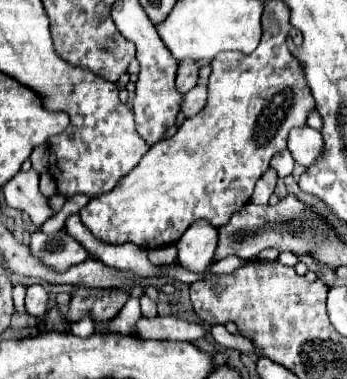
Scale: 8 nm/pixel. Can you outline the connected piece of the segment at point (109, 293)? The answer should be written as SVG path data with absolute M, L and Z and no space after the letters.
M75 288L71 294L71 310L67 320L77 322L87 312L95 322L109 320L117 316L117 312L127 302L127 294L119 290L101 290L101 288Z

